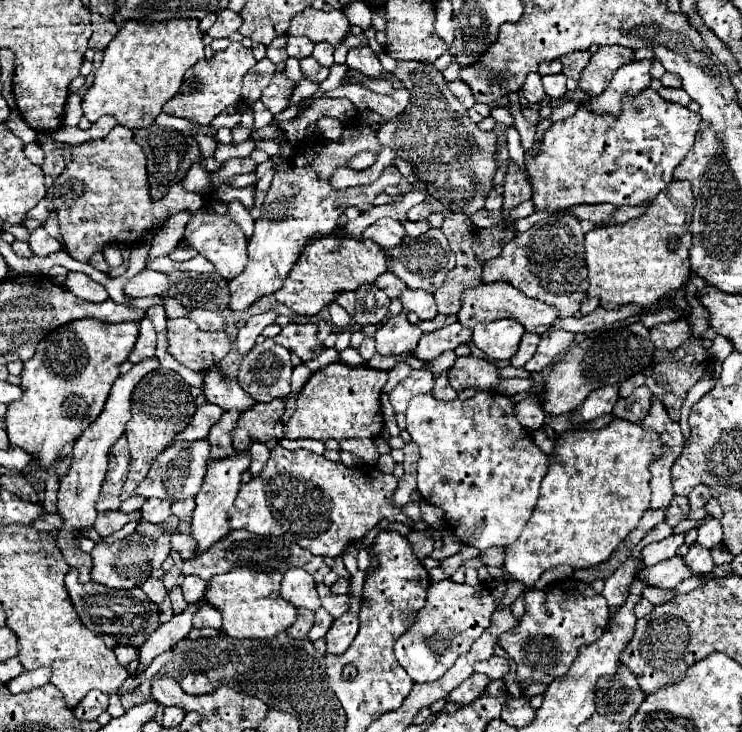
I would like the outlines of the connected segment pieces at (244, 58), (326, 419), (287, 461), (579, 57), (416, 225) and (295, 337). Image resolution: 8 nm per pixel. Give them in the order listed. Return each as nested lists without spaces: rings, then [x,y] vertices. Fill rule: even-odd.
[[[231,42],[227,50],[217,52],[211,60],[203,60],[185,72],[181,92],[163,106],[163,112],[169,116],[195,120],[201,126],[211,126],[215,116],[219,116],[227,106],[233,106],[237,100],[241,100],[243,76],[255,64],[257,60],[253,58],[251,48],[245,48],[241,42]]]
[[[343,362],[329,364],[319,372],[313,372],[297,398],[297,408],[291,420],[285,424],[285,438],[313,438],[313,440],[345,440],[345,438],[377,438],[381,436],[385,422],[381,412],[379,394],[387,382],[385,370],[369,366],[347,366]]]
[[[275,446],[271,450],[267,466],[259,476],[251,478],[241,486],[233,508],[229,510],[231,528],[241,528],[255,534],[265,536],[283,536],[287,540],[299,542],[301,548],[315,552],[315,556],[335,558],[339,556],[347,544],[361,540],[371,528],[375,528],[381,520],[401,522],[413,528],[413,520],[403,512],[403,508],[395,506],[393,494],[397,488],[397,478],[393,474],[385,474],[375,466],[355,466],[347,468],[341,462],[331,462],[325,456],[313,454],[309,450],[285,450],[283,446]]]
[[[583,50],[583,52],[571,52],[567,56],[561,58],[561,64],[563,64],[563,74],[565,76],[571,76],[575,80],[579,80],[579,74],[583,72],[583,68],[587,66],[591,58],[591,52],[589,50]]]
[[[405,220],[405,222],[401,222],[401,224],[403,224],[403,228],[405,228],[405,236],[409,236],[409,238],[421,236],[423,232],[429,230],[429,222],[427,222],[427,220],[423,220],[423,222],[409,222],[409,220]]]
[[[287,324],[273,340],[289,352],[297,354],[303,362],[309,362],[325,350],[317,338],[317,332],[317,324]]]

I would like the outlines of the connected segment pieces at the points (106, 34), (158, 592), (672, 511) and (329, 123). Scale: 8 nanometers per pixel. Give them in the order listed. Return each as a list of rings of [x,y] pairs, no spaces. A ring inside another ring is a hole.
[[[105,20],[105,22],[95,22],[93,24],[93,36],[89,40],[89,48],[93,50],[105,50],[107,44],[115,38],[115,34],[119,32],[119,24],[115,24],[113,20]]]
[[[149,578],[149,580],[141,586],[141,590],[143,590],[143,592],[149,596],[149,600],[155,602],[157,606],[161,606],[163,598],[167,596],[167,592],[165,592],[165,588],[163,588],[163,580],[153,580],[153,578]]]
[[[673,496],[671,500],[671,506],[667,508],[667,516],[665,516],[665,522],[675,528],[681,520],[685,520],[689,514],[689,500],[685,496]]]
[[[321,118],[321,120],[317,120],[317,124],[319,124],[319,128],[323,130],[323,136],[325,136],[327,140],[339,142],[339,138],[341,138],[341,134],[343,134],[343,124],[341,124],[339,120],[335,120],[335,118]]]

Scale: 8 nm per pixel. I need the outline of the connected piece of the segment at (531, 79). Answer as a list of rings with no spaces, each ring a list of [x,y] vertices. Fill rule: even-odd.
[[[531,72],[523,84],[521,96],[529,102],[529,104],[539,104],[543,102],[543,84],[541,84],[541,74]]]

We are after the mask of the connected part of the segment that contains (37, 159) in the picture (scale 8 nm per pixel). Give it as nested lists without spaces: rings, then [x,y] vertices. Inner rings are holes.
[[[29,142],[29,144],[25,144],[23,150],[25,150],[25,156],[27,156],[33,164],[41,164],[43,158],[45,158],[45,152],[39,148],[37,142]]]

